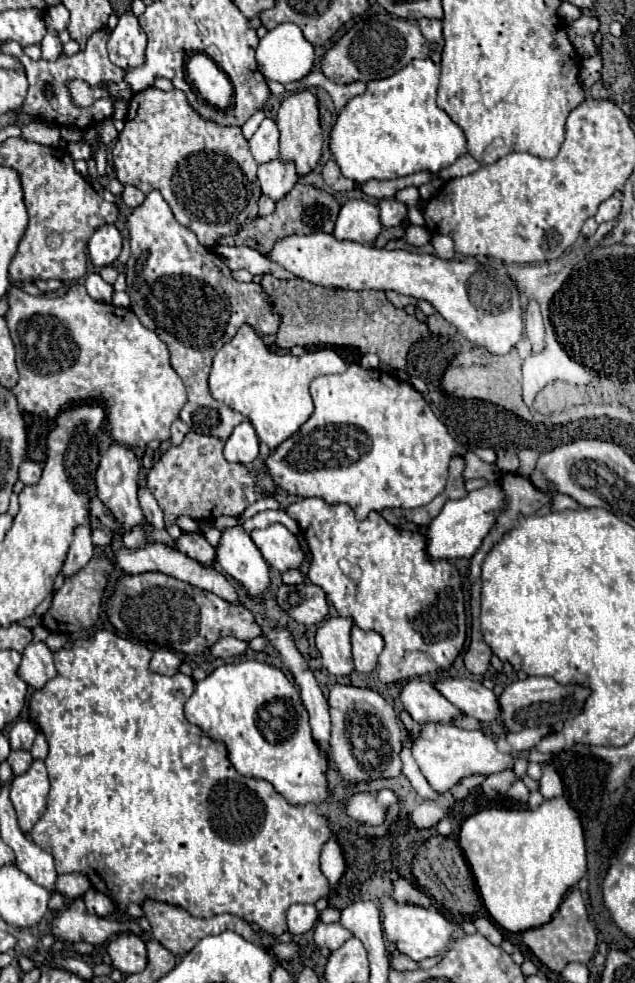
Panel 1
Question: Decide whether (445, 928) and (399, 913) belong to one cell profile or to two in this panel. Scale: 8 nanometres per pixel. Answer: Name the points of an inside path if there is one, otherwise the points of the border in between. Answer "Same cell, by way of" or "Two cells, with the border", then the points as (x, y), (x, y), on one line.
Same cell, by way of (435, 927), (425, 927)

